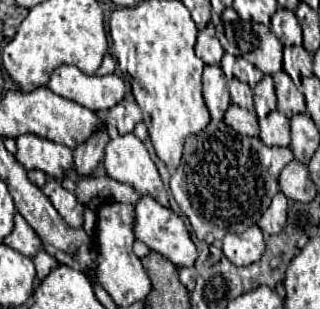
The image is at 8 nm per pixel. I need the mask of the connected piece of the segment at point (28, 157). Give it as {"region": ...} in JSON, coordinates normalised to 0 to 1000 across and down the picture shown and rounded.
{"region":[[[75,434],[50,447],[50,466],[56,466],[50,518],[81,550],[119,544],[175,583],[231,563],[231,492],[213,472],[175,466],[106,434]]]}

